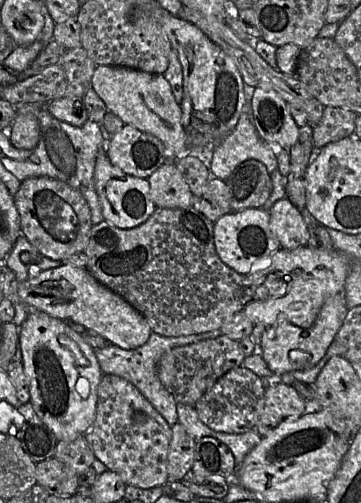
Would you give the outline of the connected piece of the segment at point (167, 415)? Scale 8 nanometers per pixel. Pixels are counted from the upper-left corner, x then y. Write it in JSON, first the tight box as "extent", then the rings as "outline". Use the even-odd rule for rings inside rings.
{"extent":[95,329,222,426],"outline":[[[220,329],[212,330],[200,334],[192,334],[179,337],[165,337],[151,332],[148,341],[132,350],[122,349],[119,346],[108,344],[101,349],[95,349],[95,355],[97,357],[100,368],[105,374],[113,374],[120,376],[127,381],[131,382],[142,395],[154,406],[154,408],[161,414],[161,416],[167,421],[170,426],[173,426],[178,420],[177,415],[177,402],[161,383],[158,377],[158,363],[162,355],[172,348],[185,346],[200,341],[214,339],[222,335]]]}

